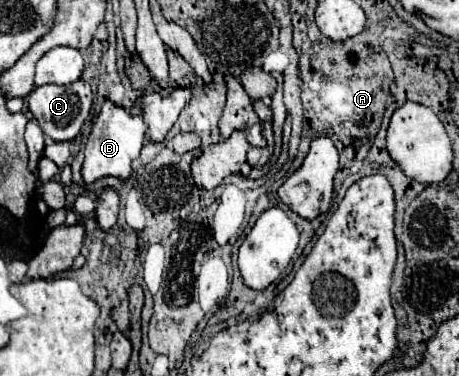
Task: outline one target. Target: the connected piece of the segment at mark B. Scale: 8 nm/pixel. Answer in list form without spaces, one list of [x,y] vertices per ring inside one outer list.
[[[106,100],[100,116],[94,122],[92,134],[88,136],[88,144],[84,150],[84,154],[86,154],[86,160],[82,164],[84,182],[92,184],[104,176],[128,180],[132,174],[132,162],[140,154],[140,148],[144,142],[144,132],[146,132],[146,126],[144,126],[144,120],[140,116],[132,116],[124,108],[118,108],[110,100]]]

